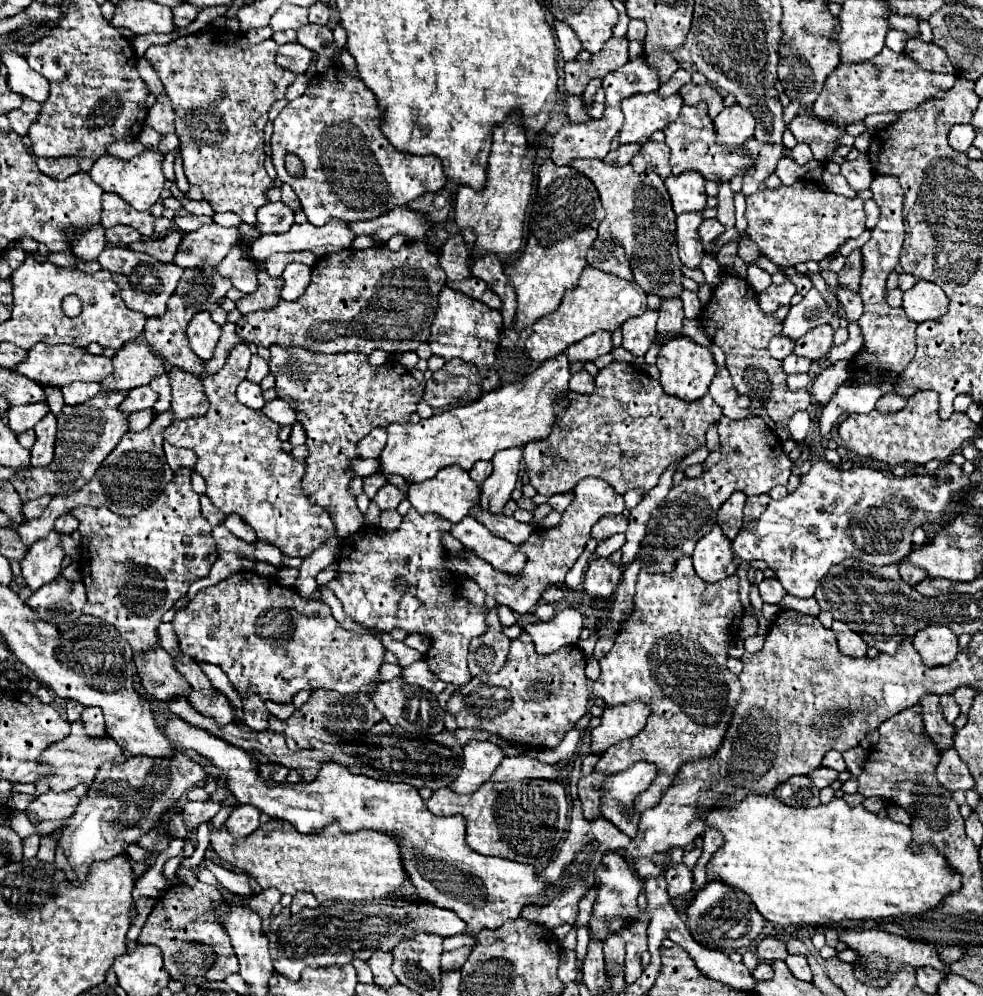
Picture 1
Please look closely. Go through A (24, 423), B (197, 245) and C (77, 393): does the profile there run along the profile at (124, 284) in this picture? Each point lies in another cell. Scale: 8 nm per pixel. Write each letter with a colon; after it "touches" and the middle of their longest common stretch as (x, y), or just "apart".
A: apart
B: touches (180, 266)
C: apart

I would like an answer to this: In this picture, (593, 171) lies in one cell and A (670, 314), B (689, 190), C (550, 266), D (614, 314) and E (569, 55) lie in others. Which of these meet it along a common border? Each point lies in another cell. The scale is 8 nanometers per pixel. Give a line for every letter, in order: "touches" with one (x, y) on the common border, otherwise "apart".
A: touches (671, 296)
B: touches (669, 198)
C: touches (596, 191)
D: touches (639, 286)
E: apart

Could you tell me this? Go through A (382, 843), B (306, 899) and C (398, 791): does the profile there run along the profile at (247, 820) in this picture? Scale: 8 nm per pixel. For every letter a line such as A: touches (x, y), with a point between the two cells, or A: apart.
A: touches (241, 837)
B: apart
C: touches (252, 805)

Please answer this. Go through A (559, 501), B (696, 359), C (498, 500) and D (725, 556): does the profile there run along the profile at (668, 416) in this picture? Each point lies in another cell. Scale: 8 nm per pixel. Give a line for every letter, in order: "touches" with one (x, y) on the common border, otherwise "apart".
A: touches (560, 493)
B: touches (684, 400)
C: touches (522, 457)
D: apart

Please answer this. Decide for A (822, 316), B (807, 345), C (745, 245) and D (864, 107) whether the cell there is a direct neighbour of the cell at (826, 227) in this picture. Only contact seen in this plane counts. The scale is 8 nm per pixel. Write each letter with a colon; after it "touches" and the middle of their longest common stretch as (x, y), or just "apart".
A: apart
B: apart
C: touches (754, 242)
D: apart

